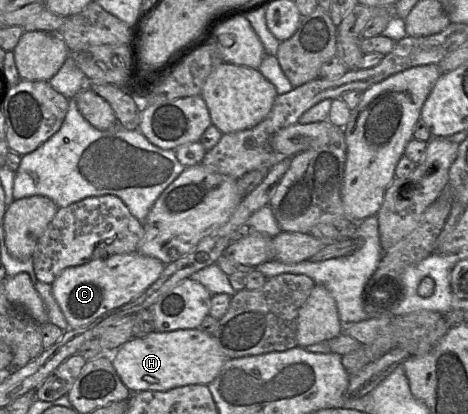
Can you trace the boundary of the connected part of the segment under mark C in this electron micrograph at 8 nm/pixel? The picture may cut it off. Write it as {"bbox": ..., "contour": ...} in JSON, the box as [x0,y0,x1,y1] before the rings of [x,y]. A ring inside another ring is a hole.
{"bbox":[51,252,166,329],"contour":[[[139,252],[116,254],[66,268],[51,284],[52,293],[71,329],[96,324],[105,315],[140,296],[161,276],[166,265]]]}

